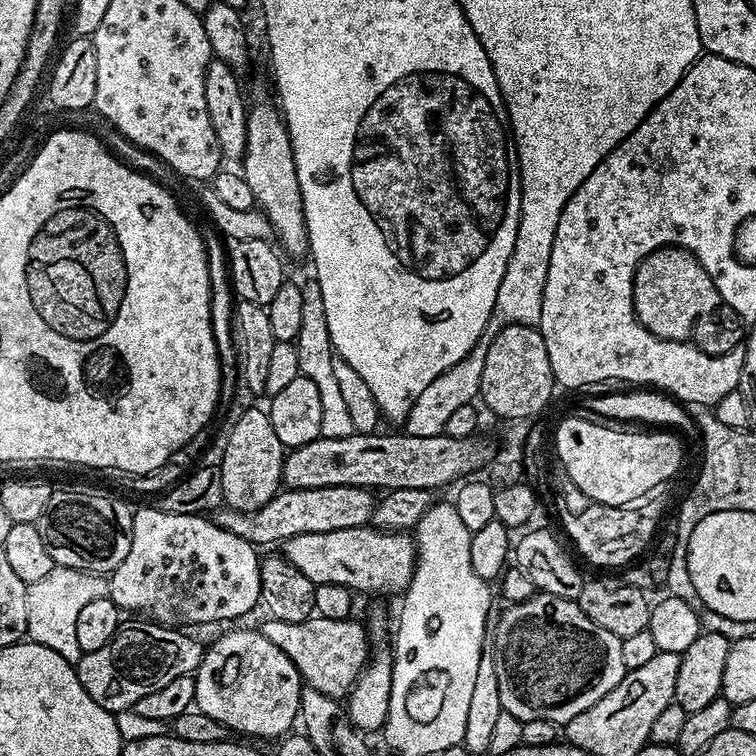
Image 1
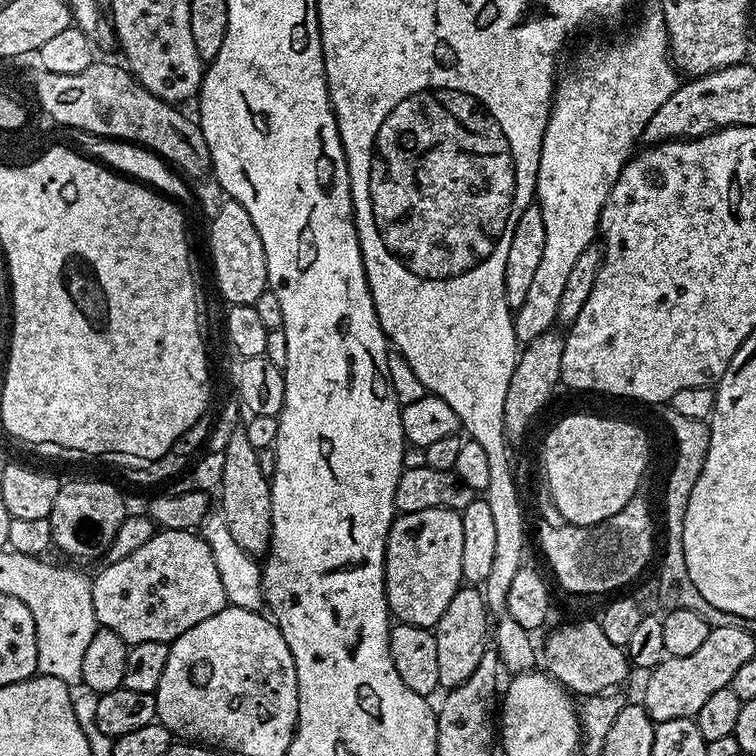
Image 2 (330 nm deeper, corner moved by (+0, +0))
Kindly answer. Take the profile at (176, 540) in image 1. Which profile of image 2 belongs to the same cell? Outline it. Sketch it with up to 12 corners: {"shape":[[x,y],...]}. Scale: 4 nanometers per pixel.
{"shape":[[195,531],[92,580],[96,622],[168,644],[226,606]]}

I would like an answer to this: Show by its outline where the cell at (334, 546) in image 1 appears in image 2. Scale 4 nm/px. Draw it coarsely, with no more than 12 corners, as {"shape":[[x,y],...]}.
{"shape":[[459,512],[397,515],[384,589],[435,629],[463,580]]}

